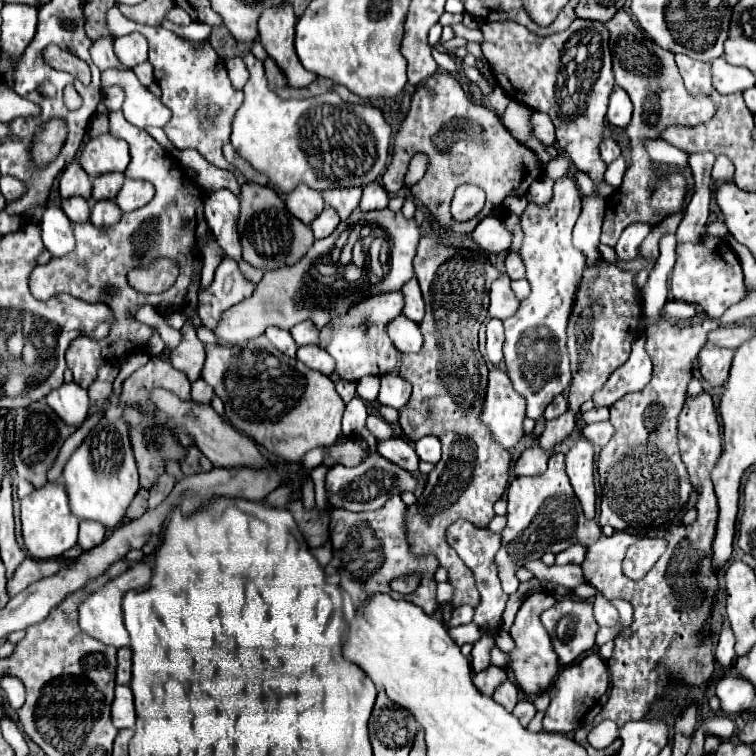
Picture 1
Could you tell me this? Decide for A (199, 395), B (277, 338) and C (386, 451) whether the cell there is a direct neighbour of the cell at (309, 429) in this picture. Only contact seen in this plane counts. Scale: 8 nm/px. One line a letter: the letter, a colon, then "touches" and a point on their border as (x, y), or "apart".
A: touches (208, 384)
B: touches (278, 348)
C: apart

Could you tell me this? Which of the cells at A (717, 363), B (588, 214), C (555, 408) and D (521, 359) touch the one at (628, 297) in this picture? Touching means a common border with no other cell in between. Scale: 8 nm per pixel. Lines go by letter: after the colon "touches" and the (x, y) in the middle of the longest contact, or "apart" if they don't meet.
A: apart
B: touches (594, 264)
C: touches (567, 410)
D: touches (567, 327)

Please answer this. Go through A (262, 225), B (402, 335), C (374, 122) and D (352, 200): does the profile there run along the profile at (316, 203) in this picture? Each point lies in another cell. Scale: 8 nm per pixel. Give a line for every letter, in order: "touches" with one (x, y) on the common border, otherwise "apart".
A: touches (293, 214)
B: apart
C: touches (306, 185)
D: touches (323, 198)

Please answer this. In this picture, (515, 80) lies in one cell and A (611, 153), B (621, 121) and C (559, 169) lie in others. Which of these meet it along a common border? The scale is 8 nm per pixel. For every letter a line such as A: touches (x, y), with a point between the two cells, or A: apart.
A: touches (599, 151)
B: touches (608, 104)
C: touches (567, 157)

